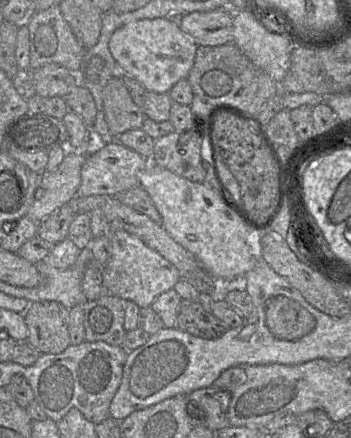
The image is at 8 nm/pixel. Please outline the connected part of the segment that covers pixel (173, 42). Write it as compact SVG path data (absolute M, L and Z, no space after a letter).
M166 18L130 22L112 34L109 51L125 76L140 82L149 92L167 93L180 80L188 77L198 45L179 26Z

